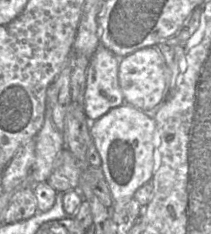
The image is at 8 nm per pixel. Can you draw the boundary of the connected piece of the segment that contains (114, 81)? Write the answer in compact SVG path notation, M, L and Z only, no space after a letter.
M101 45L90 59L86 75L84 111L91 122L125 103L118 80L119 62L120 58Z

